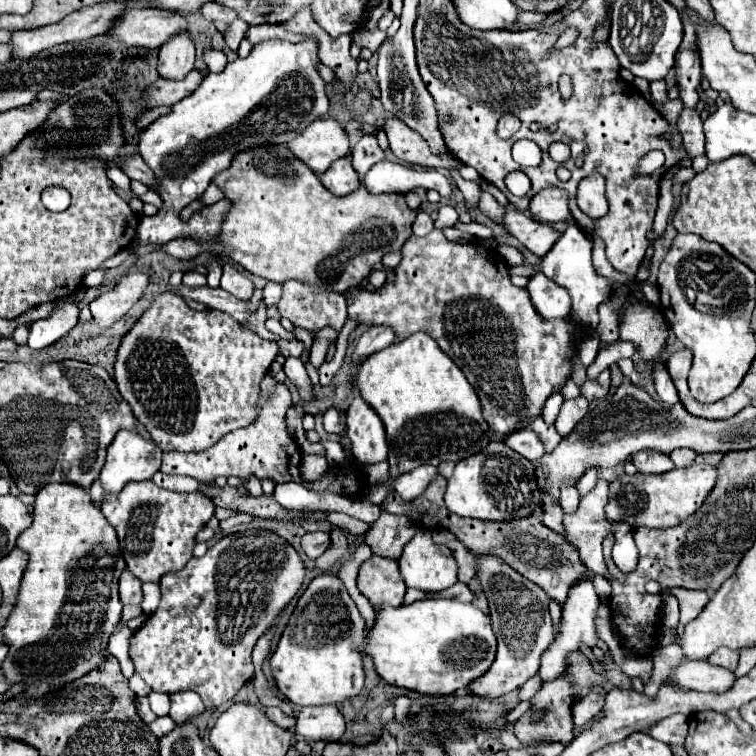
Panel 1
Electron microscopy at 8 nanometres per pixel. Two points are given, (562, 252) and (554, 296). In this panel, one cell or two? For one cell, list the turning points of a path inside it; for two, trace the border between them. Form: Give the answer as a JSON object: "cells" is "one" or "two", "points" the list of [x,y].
{"cells":"two","points":[[541,272],[557,283],[559,287],[569,291],[570,298],[572,299],[572,311],[569,317]]}

